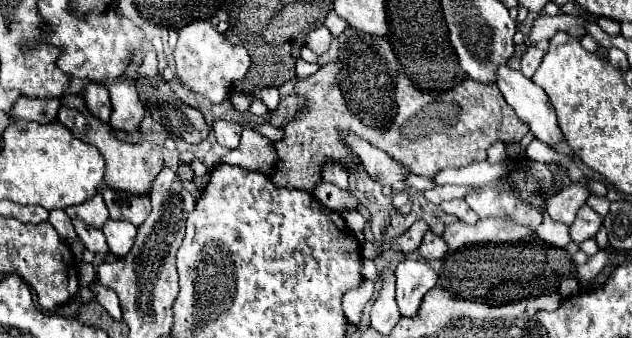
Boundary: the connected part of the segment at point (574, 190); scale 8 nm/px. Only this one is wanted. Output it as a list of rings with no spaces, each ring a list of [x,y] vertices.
[[[580,181],[580,183],[572,183],[568,187],[564,187],[560,193],[552,195],[548,199],[548,213],[554,221],[560,221],[564,225],[572,225],[580,205],[584,205],[590,197],[590,189],[586,185],[586,181]]]

